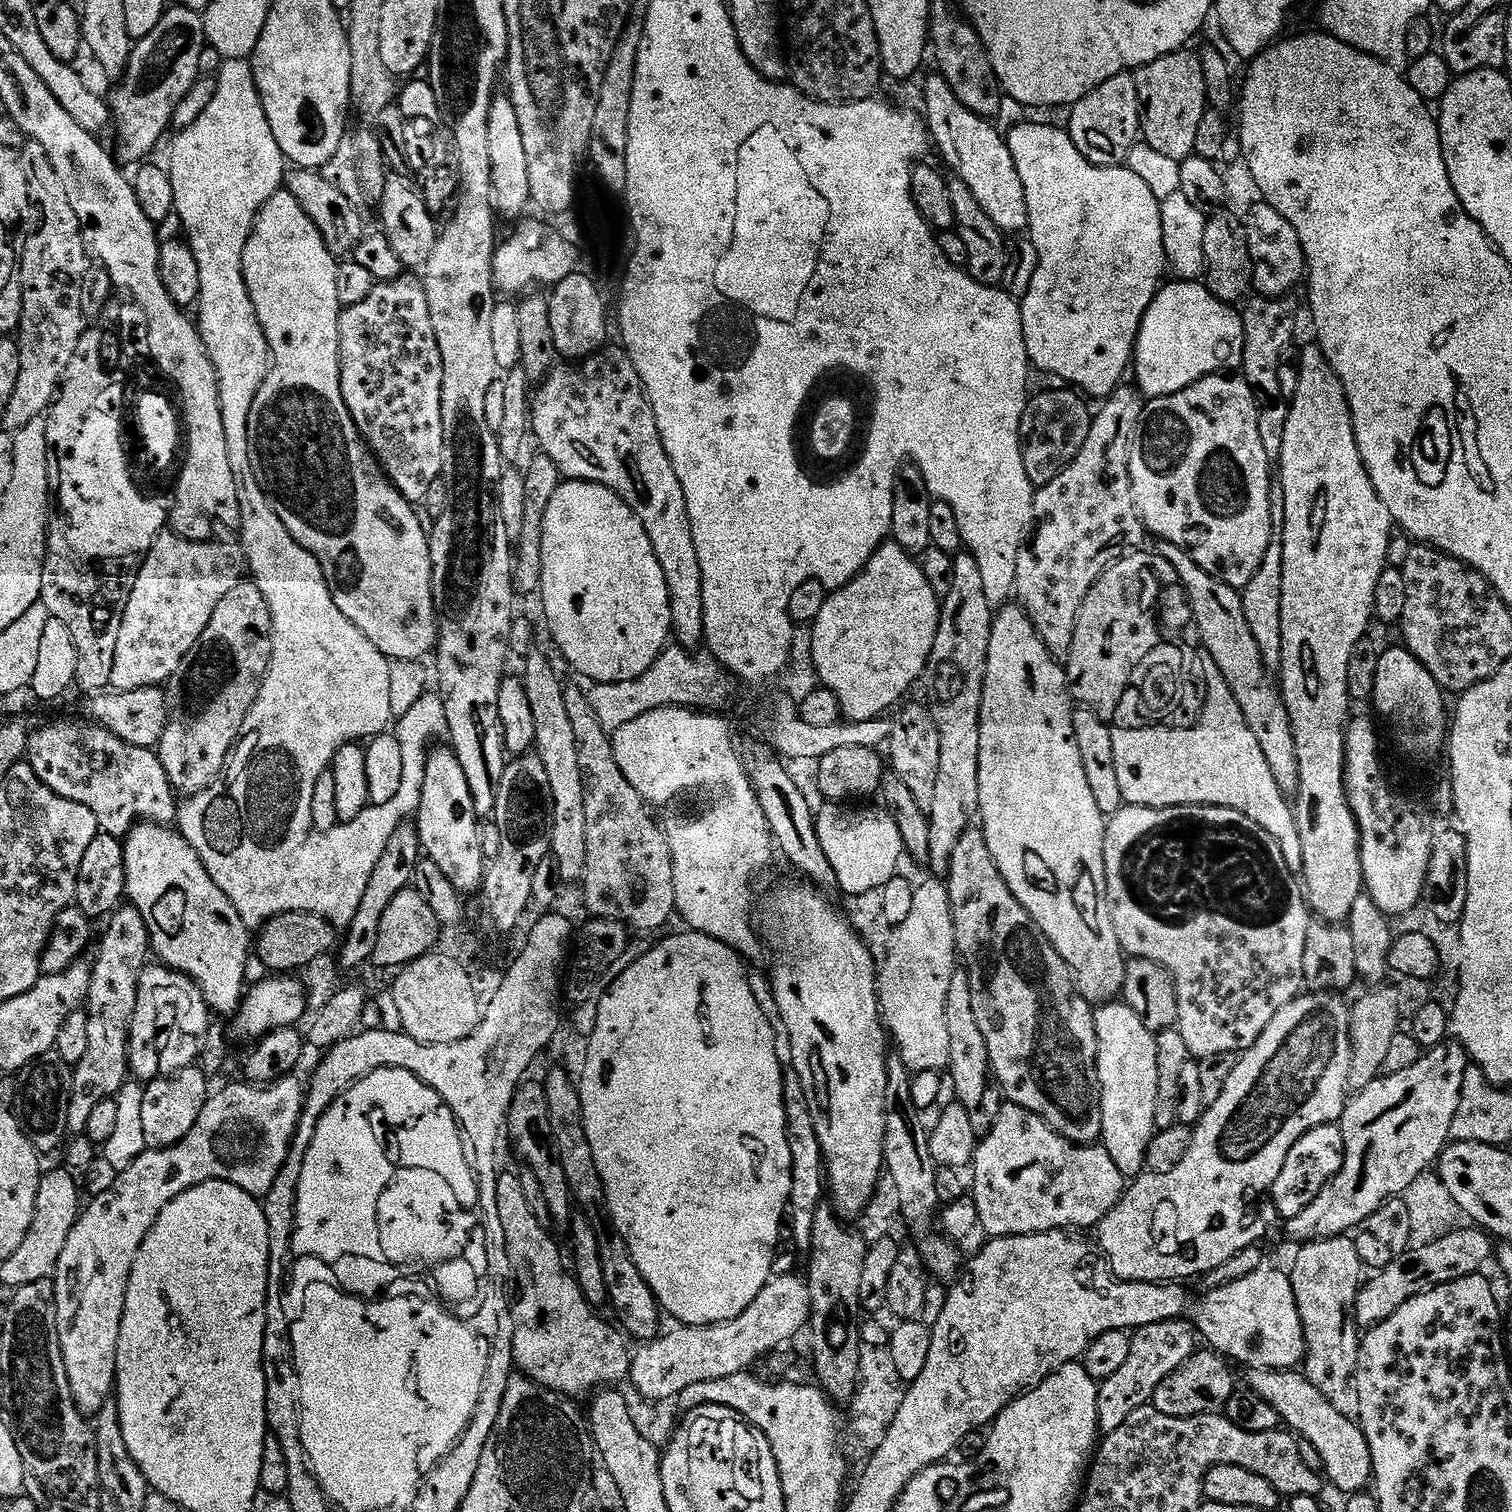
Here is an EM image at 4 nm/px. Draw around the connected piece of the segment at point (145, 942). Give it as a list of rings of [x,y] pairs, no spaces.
[[[121,906],[111,913],[108,922],[100,954],[93,965],[92,986],[88,991],[86,1035],[90,1047],[86,1049],[82,1062],[75,1064],[72,1070],[68,1119],[68,1131],[72,1134],[86,1133],[90,1114],[98,1104],[119,1096],[120,1089],[129,1083],[128,1037],[132,1034],[132,1019],[138,1006],[140,979],[150,964],[150,937],[140,911],[131,906]]]

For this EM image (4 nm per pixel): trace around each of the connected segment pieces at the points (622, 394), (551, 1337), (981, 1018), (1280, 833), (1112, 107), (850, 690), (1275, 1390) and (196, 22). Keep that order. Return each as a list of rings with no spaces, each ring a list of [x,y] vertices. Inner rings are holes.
[[[605,347],[579,362],[568,362],[563,366],[557,366],[548,373],[546,379],[539,385],[540,393],[530,404],[530,432],[540,443],[539,451],[549,456],[555,462],[561,477],[568,480],[589,480],[591,484],[605,484],[612,491],[617,492],[634,510],[636,517],[642,522],[650,542],[654,546],[654,554],[662,566],[662,574],[666,574],[666,586],[670,594],[670,610],[672,611],[672,631],[677,645],[689,650],[696,650],[705,643],[704,639],[704,607],[702,606],[702,566],[698,566],[698,550],[694,550],[694,534],[690,526],[690,514],[686,510],[686,494],[682,494],[682,482],[678,482],[678,474],[674,474],[674,466],[666,454],[666,446],[662,446],[662,438],[658,434],[658,422],[654,418],[654,410],[648,405],[648,394],[644,390],[644,384],[640,380],[638,370],[634,362],[628,357],[623,347]]]
[[[501,1171],[496,1177],[496,1189],[498,1218],[506,1234],[510,1258],[508,1267],[511,1279],[516,1279],[510,1325],[515,1367],[536,1384],[569,1398],[587,1397],[597,1390],[619,1385],[616,1384],[619,1380],[627,1381],[630,1351],[625,1333],[612,1329],[602,1317],[596,1316],[597,1309],[586,1302],[575,1275],[564,1269],[560,1248],[552,1241],[549,1229],[534,1218],[519,1175],[515,1171]]]
[[[969,827],[958,842],[946,883],[956,931],[956,950],[963,971],[970,978],[974,1018],[978,1018],[982,1038],[986,1038],[992,1075],[1001,1093],[1011,1103],[1041,1116],[1070,1143],[1095,1145],[1102,1134],[1102,1102],[1096,1069],[1098,1042],[1093,1005],[1081,996],[1058,950],[1054,950],[1018,898],[1010,894],[1010,886],[1006,886],[979,827]]]
[[[1210,655],[1204,657],[1199,667],[1208,670],[1208,676],[1206,672],[1202,707],[1191,728],[1112,728],[1114,767],[1118,769],[1125,805],[1187,808],[1217,804],[1220,808],[1233,808],[1258,822],[1266,834],[1280,843],[1290,868],[1304,868],[1302,834],[1298,832],[1293,805],[1289,797],[1278,790],[1278,782],[1274,782],[1262,746],[1258,746],[1258,738],[1254,738],[1254,730],[1244,721],[1230,682]]]
[[[1121,74],[1102,82],[1102,86],[1071,105],[1070,112],[1072,117],[1066,123],[1066,131],[1090,163],[1120,166],[1127,161],[1129,150],[1136,145],[1141,135],[1140,99],[1135,75]]]
[[[900,543],[881,544],[848,583],[839,585],[829,594],[826,606],[822,606],[818,618],[811,623],[819,683],[838,697],[841,713],[849,721],[874,720],[883,717],[887,708],[895,709],[911,690],[912,683],[923,672],[925,675],[929,667],[940,625],[942,600],[934,594],[923,567],[912,560],[915,560],[913,553],[906,551]]]
[[[1253,1368],[1247,1375],[1247,1387],[1257,1392],[1262,1398],[1266,1398],[1266,1402],[1270,1402],[1270,1406],[1274,1406],[1274,1410],[1280,1415],[1281,1421],[1297,1437],[1302,1438],[1305,1445],[1312,1444],[1313,1450],[1320,1455],[1320,1460],[1324,1463],[1322,1472],[1327,1483],[1329,1480],[1338,1491],[1352,1492],[1351,1494],[1363,1493],[1367,1489],[1364,1487],[1367,1484],[1369,1487],[1373,1483],[1370,1446],[1366,1442],[1359,1423],[1355,1419],[1347,1420],[1332,1405],[1335,1403],[1329,1397],[1323,1396],[1304,1377],[1303,1371],[1275,1372],[1269,1368]]]
[[[179,6],[169,7],[158,26],[146,38],[135,41],[128,68],[119,81],[120,89],[117,87],[110,96],[114,129],[120,139],[114,152],[121,165],[136,166],[151,157],[148,155],[173,123],[175,108],[202,76],[199,63],[205,45],[205,17],[195,8]]]

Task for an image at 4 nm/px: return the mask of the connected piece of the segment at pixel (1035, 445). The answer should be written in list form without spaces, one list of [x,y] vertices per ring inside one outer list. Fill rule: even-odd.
[[[1061,388],[1062,390],[1052,390],[1042,392],[1038,396],[1033,395],[1023,410],[1023,416],[1020,419],[1020,435],[1023,438],[1024,465],[1026,474],[1030,478],[1033,487],[1048,485],[1057,477],[1062,469],[1066,467],[1080,452],[1085,445],[1086,438],[1094,430],[1092,416],[1084,399],[1077,391],[1070,388]]]

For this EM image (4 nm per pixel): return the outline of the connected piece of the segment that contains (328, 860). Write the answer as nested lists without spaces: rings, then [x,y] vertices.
[[[247,59],[224,60],[218,73],[214,100],[193,125],[179,129],[175,135],[170,165],[174,212],[176,216],[180,215],[188,231],[187,243],[194,258],[198,258],[198,327],[220,383],[222,426],[226,429],[230,466],[240,490],[239,523],[244,524],[242,551],[246,568],[268,599],[274,629],[272,661],[258,690],[258,698],[248,712],[244,731],[226,765],[224,789],[219,792],[219,787],[213,786],[181,803],[178,831],[192,843],[210,878],[214,878],[218,890],[230,898],[234,910],[238,910],[242,922],[250,930],[259,930],[272,917],[287,912],[313,912],[337,929],[344,930],[352,923],[354,914],[358,914],[362,894],[366,894],[366,886],[389,838],[407,821],[404,819],[408,815],[409,819],[420,807],[426,749],[436,742],[431,740],[449,735],[444,698],[435,691],[426,691],[409,712],[398,717],[397,724],[400,725],[394,728],[394,732],[402,746],[403,769],[397,796],[386,805],[365,808],[356,820],[340,822],[328,832],[318,831],[314,826],[310,799],[314,774],[329,771],[332,760],[345,744],[376,737],[389,727],[388,723],[393,723],[390,710],[392,664],[380,653],[378,646],[374,646],[374,642],[370,642],[370,638],[366,638],[366,634],[362,634],[362,630],[338,610],[333,585],[330,580],[328,585],[324,577],[325,565],[290,534],[277,505],[266,495],[265,485],[254,467],[254,453],[248,437],[250,406],[254,406],[254,398],[258,398],[258,390],[268,376],[270,349],[248,293],[242,258],[246,242],[252,237],[257,212],[275,192],[281,191],[285,183],[286,161],[274,138],[274,130],[270,130],[251,63]]]

